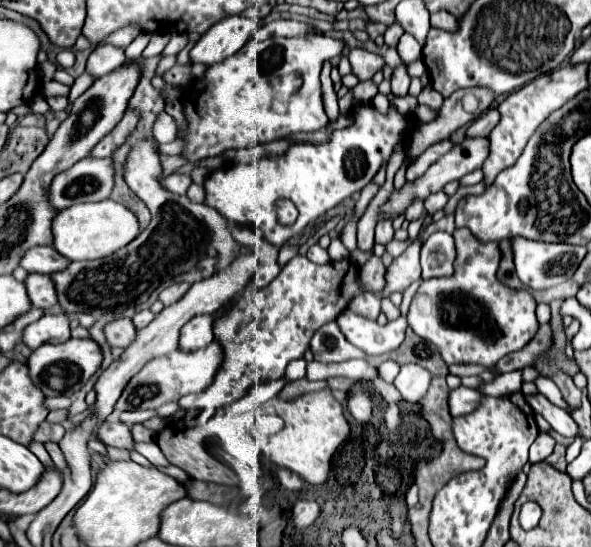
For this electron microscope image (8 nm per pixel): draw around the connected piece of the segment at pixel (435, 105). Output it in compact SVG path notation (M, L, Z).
M428 86L428 88L424 88L424 90L420 92L418 102L424 104L424 106L428 106L428 108L432 108L432 110L438 114L440 108L442 108L442 104L444 104L444 96L442 96L440 92L436 92L432 86Z

